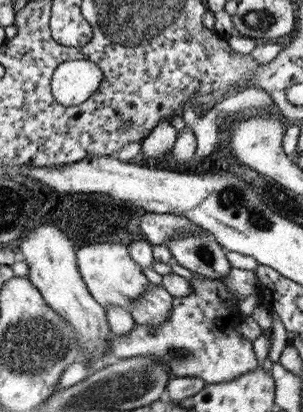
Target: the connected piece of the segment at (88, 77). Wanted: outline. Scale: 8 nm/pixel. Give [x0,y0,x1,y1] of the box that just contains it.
[50,60,103,106]

